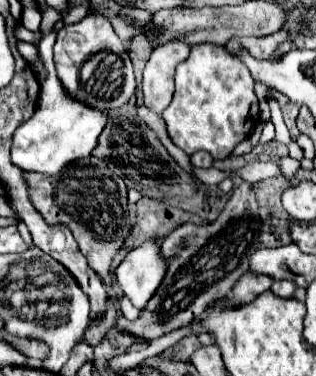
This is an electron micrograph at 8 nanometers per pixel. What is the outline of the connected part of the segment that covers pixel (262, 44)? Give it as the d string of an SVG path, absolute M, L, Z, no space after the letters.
M281 29L273 35L267 35L263 39L229 39L225 43L227 51L235 51L235 47L247 47L247 51L251 51L251 55L259 57L259 59L267 59L269 55L273 55L277 51L277 47L289 37L289 31Z

